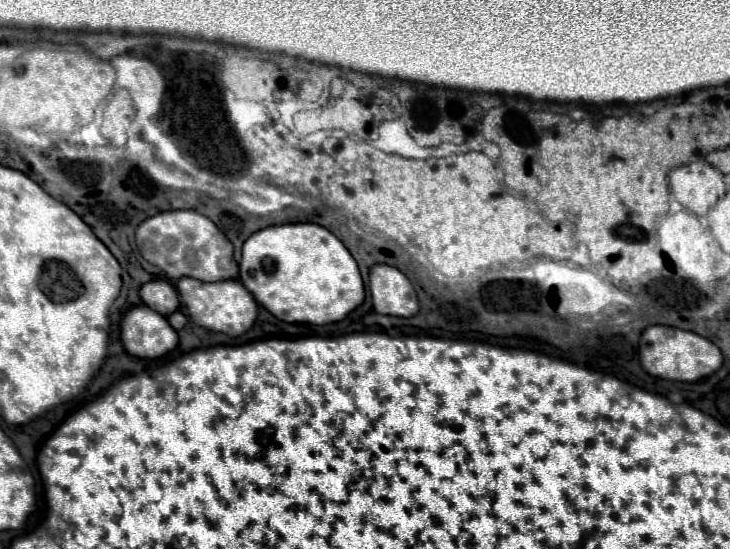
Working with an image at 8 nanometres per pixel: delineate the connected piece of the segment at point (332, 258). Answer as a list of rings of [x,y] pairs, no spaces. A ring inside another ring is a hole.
[[[314,223],[272,225],[252,233],[242,247],[240,281],[260,305],[286,323],[338,323],[364,301],[358,263],[338,237]]]

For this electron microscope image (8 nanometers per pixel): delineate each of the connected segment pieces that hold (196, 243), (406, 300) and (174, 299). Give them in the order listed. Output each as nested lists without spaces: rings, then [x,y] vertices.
[[[166,211],[166,213],[158,213],[154,217],[148,217],[136,229],[136,245],[140,247],[142,257],[148,263],[160,267],[168,275],[170,281],[178,281],[180,277],[192,277],[198,281],[238,279],[238,263],[234,261],[234,247],[232,247],[230,239],[208,217],[204,217],[196,211]]]
[[[390,265],[370,269],[370,293],[374,311],[380,315],[412,317],[418,313],[418,297],[408,277]]]
[[[162,279],[144,283],[140,289],[140,297],[150,309],[156,309],[156,313],[160,313],[164,317],[172,315],[180,305],[174,285],[168,281],[162,281]]]

